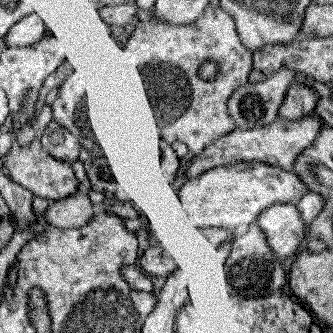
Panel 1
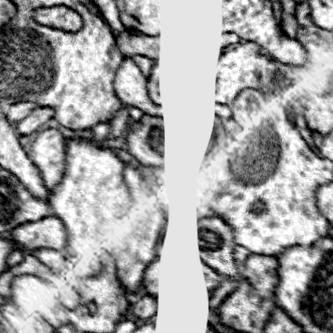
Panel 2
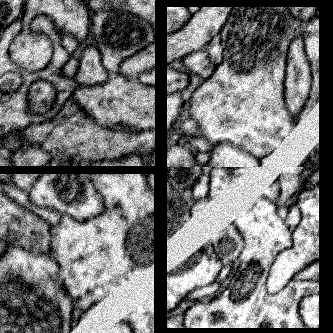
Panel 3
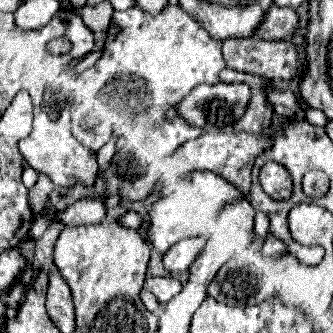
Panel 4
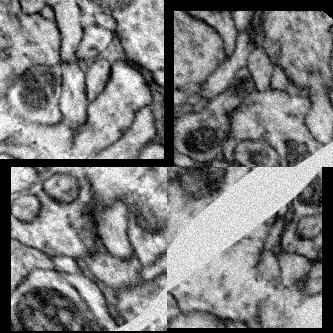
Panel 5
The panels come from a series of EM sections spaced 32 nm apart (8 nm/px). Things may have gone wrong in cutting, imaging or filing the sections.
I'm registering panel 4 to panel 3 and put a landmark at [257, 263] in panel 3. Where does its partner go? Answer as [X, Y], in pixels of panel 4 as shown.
[50, 117]

